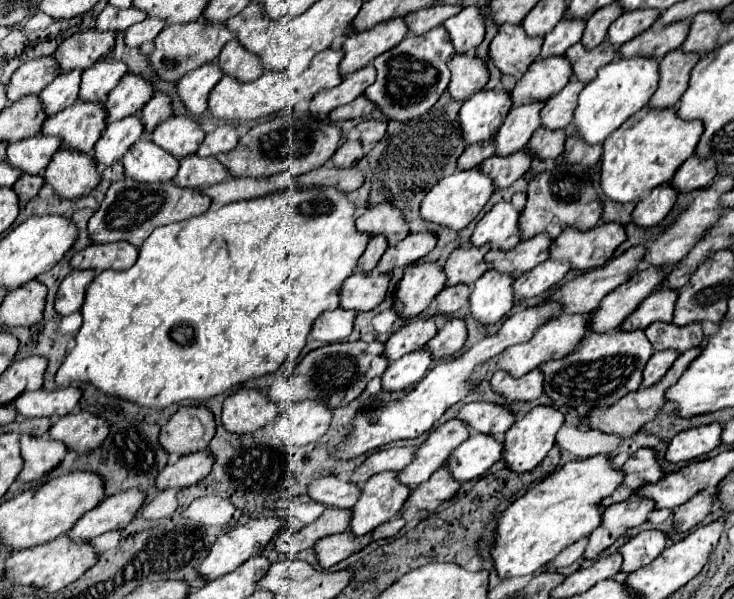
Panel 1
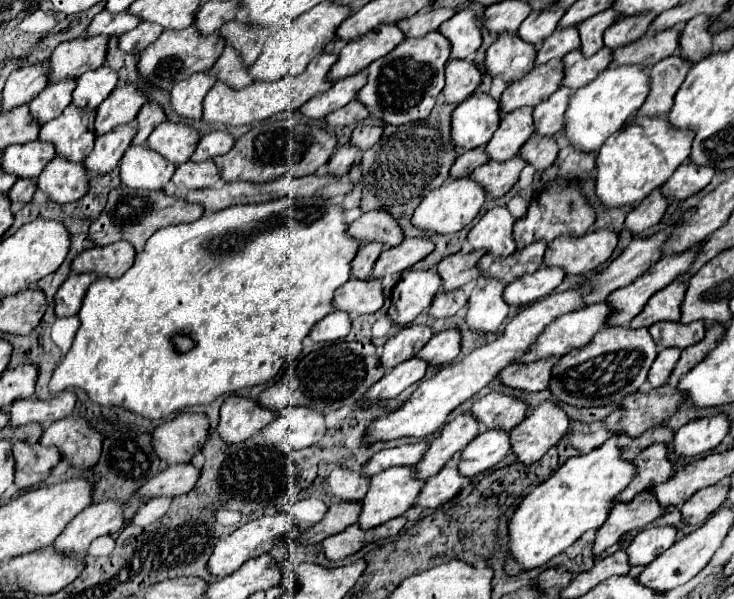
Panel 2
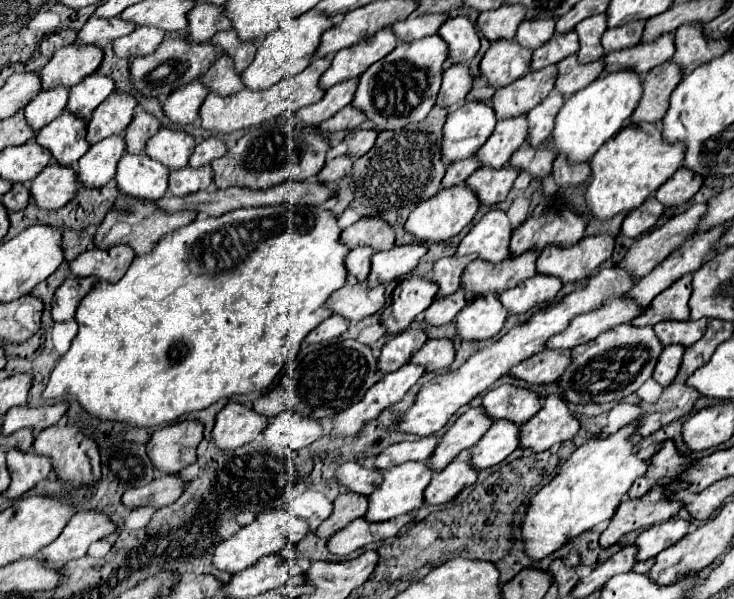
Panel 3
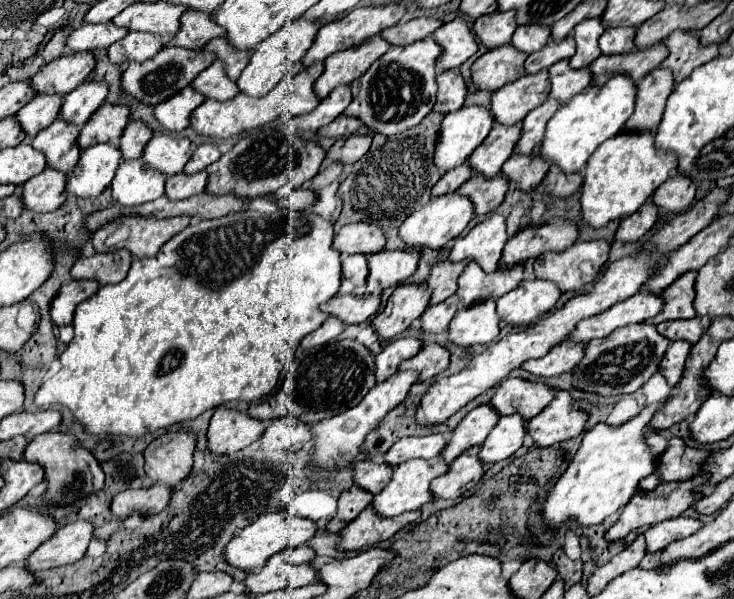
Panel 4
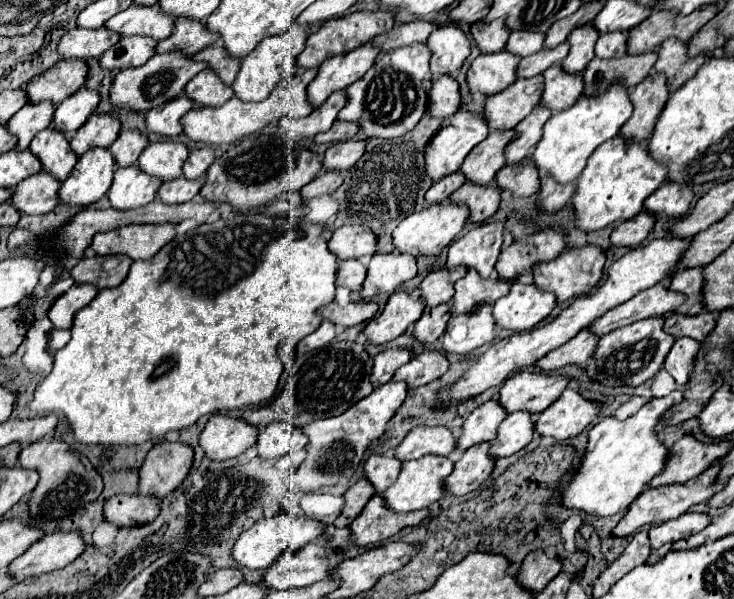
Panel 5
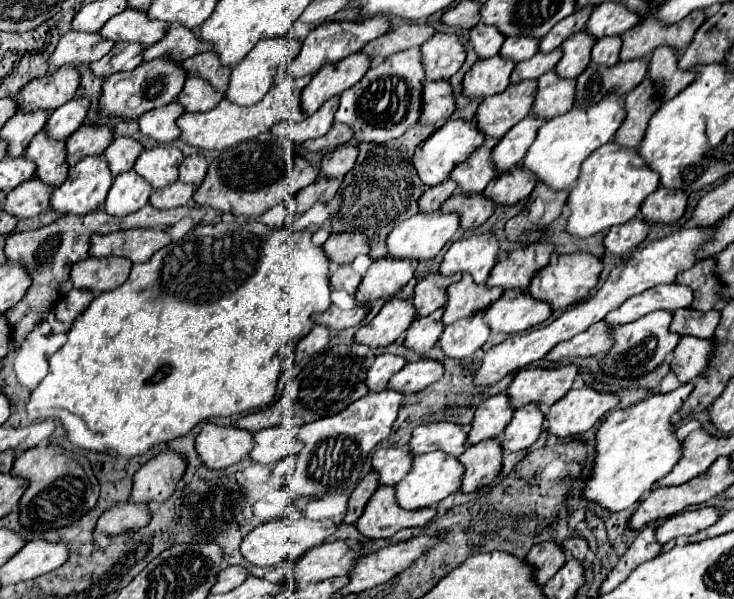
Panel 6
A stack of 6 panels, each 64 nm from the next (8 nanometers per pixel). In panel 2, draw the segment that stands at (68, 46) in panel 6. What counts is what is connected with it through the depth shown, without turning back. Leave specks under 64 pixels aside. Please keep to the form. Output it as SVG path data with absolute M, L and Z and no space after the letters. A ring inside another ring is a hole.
M102 10L90 22L90 26L86 30L86 36L98 36L98 34L104 34L104 36L114 36L116 34L116 36L120 36L120 34L128 32L130 28L136 28L140 22L142 22L140 16L134 16L130 12L112 14L112 12Z

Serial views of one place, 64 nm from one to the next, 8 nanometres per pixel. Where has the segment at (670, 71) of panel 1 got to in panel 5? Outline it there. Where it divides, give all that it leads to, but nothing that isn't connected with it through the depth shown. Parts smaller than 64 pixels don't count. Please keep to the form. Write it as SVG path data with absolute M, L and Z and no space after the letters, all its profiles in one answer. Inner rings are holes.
M650 72L632 92L630 100L634 104L634 114L622 126L620 136L630 142L642 142L652 136L656 120L668 100L666 76L658 72Z

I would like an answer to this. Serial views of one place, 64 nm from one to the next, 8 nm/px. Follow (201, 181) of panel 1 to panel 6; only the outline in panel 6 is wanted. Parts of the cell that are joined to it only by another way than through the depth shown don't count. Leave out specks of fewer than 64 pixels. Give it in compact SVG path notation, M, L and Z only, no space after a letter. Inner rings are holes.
M178 180L178 182L170 184L170 186L154 190L154 194L150 196L150 204L160 208L160 210L178 208L178 206L188 204L188 200L192 200L194 192L196 192L194 184L184 184L184 182Z

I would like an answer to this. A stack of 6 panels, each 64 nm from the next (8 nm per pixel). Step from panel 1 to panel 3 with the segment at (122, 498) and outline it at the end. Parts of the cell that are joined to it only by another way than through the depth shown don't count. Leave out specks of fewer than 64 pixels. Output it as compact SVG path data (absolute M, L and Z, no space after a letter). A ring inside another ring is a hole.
M82 510L72 516L62 534L42 550L42 558L52 566L64 566L70 560L82 558L94 540L106 538L118 530L118 524L104 512Z

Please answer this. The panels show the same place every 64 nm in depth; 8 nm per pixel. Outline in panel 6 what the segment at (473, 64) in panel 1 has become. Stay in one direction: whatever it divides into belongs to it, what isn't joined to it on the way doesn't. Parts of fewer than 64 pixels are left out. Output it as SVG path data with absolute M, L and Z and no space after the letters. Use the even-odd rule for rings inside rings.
M448 80L428 82L424 86L424 104L422 104L422 124L444 124L456 108L452 86Z

